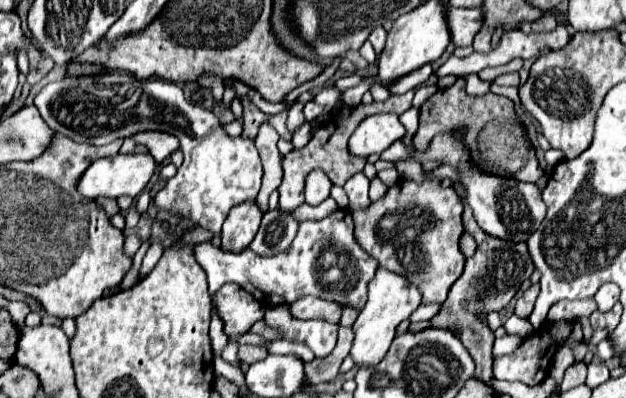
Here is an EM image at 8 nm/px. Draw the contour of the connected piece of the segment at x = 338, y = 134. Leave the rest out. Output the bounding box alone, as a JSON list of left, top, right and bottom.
[278,91,414,211]

